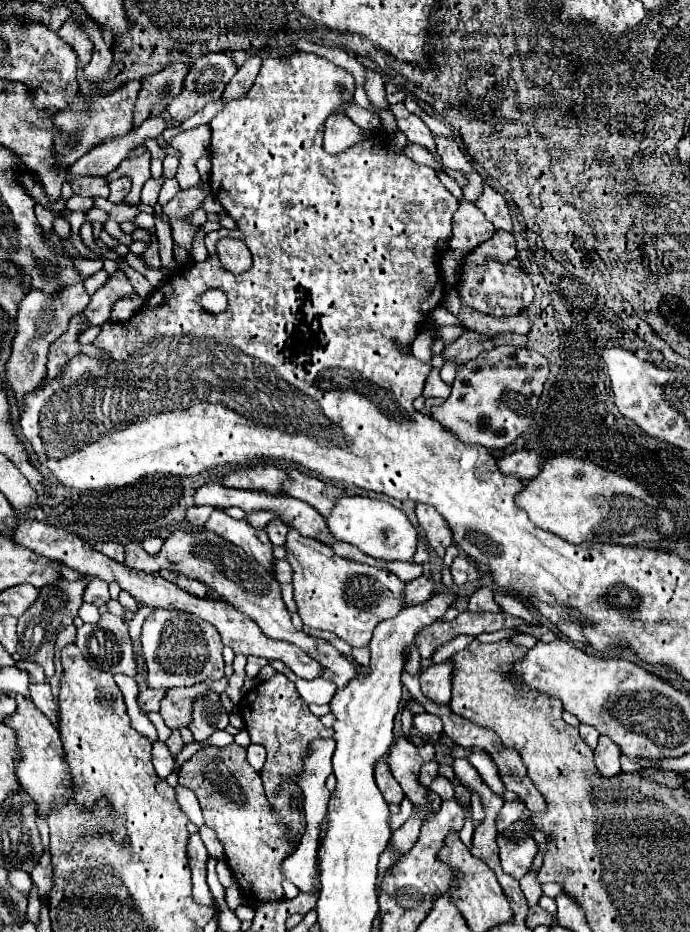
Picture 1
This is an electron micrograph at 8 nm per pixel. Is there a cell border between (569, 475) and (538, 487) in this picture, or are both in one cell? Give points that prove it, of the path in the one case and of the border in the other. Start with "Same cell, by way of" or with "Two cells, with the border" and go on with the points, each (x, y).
Same cell, by way of (557, 487)

